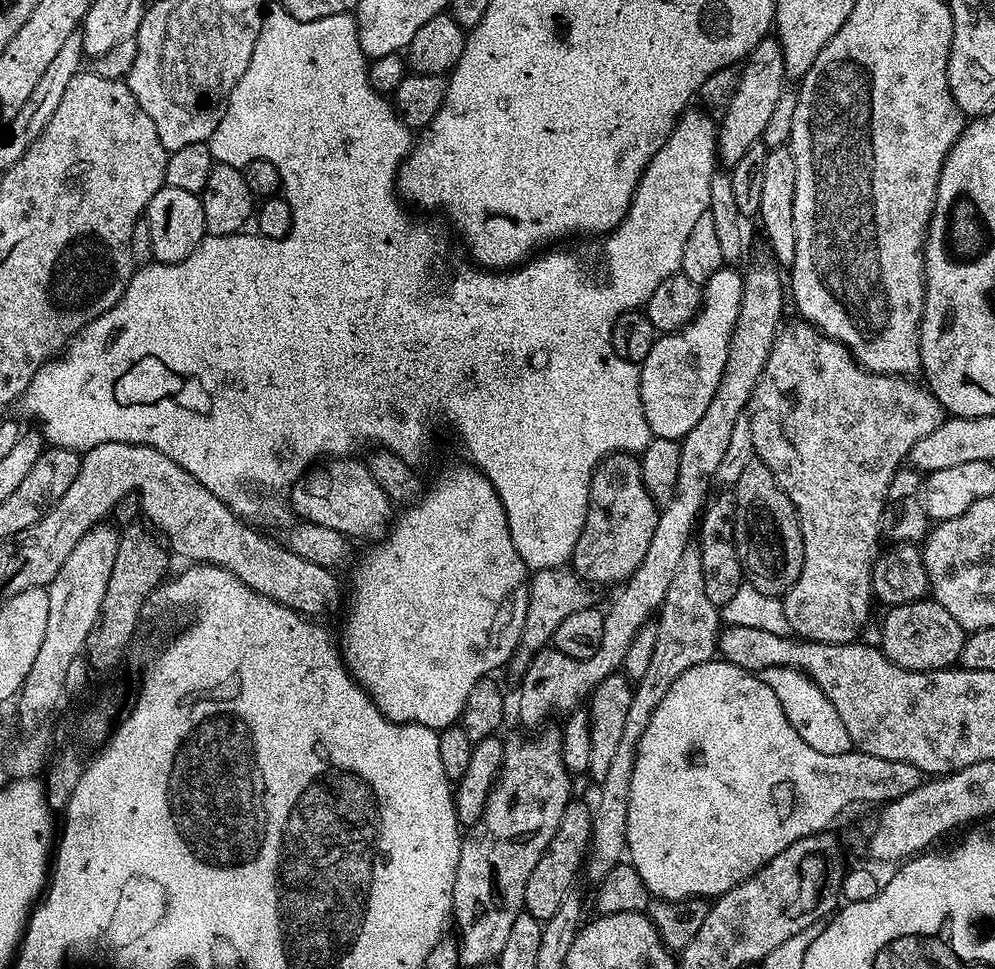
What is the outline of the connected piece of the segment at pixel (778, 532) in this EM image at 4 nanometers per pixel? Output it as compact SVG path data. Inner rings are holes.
M753 458L734 485L736 498L736 549L747 583L762 594L783 597L798 582L804 561L804 539L800 519L790 498L778 486L774 474L760 459Z

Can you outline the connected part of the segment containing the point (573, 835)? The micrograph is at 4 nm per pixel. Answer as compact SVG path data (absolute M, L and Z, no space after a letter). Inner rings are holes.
M579 798L569 800L566 810L562 810L562 819L558 822L558 830L554 830L554 838L546 846L542 858L538 858L538 866L530 870L530 882L526 882L526 894L524 895L524 911L529 912L535 920L541 922L554 918L554 913L558 910L558 905L562 903L562 898L573 891L576 875L581 875L582 865L585 863L588 854L588 845L592 843L592 814L593 809L588 808Z

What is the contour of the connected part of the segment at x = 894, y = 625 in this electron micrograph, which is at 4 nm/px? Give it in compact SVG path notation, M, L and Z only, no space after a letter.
M931 598L915 600L898 604L887 609L884 616L884 625L880 628L880 640L878 647L890 662L894 662L899 668L914 670L915 672L933 672L939 668L951 668L959 661L962 650L964 649L964 637L966 635L962 626L954 622L954 614L946 610Z

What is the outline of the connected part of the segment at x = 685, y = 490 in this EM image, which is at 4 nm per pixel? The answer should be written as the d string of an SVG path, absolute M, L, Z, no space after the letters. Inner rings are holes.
M767 263L752 264L748 272L743 273L741 309L738 310L737 324L729 339L729 356L722 370L721 381L706 414L682 439L674 494L668 499L667 505L660 508L658 526L654 526L654 538L650 538L650 547L646 550L646 558L642 558L642 566L638 566L635 574L624 581L617 591L621 592L603 613L605 632L597 652L585 660L575 660L561 656L553 646L545 646L534 654L530 666L526 666L523 676L519 677L520 720L526 727L532 728L528 730L539 729L548 722L543 720L550 719L555 712L568 714L573 708L581 707L605 678L617 675L624 667L624 659L638 630L642 630L664 604L666 590L670 590L670 581L674 578L682 554L693 543L704 505L710 499L716 471L728 449L734 422L738 422L738 418L745 415L751 405L752 395L762 378L762 370L770 358L772 343L776 341L777 331L782 324L780 315L784 312L784 300L786 304L786 280L780 277L781 269L775 263Z

